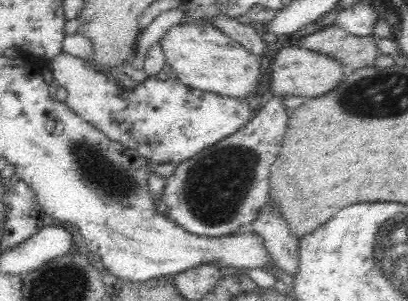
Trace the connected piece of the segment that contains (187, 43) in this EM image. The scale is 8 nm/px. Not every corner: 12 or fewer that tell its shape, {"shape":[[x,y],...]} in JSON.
{"shape":[[210,23],[160,39],[187,87],[254,100],[259,56]]}

